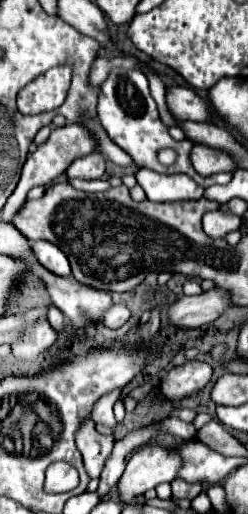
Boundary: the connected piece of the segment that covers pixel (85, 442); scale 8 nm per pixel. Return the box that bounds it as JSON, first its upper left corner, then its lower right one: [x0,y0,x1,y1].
[75,418,115,478]

